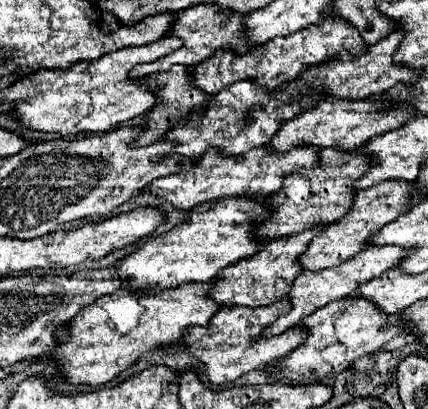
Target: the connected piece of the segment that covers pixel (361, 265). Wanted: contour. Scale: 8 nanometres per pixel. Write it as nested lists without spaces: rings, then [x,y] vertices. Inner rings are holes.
[[[365,248],[357,256],[353,256],[351,260],[345,260],[339,266],[325,268],[325,270],[319,270],[319,272],[307,272],[307,270],[301,272],[295,278],[291,290],[287,292],[287,300],[291,300],[291,310],[285,312],[283,316],[279,316],[269,326],[265,326],[261,336],[271,338],[271,336],[277,336],[277,334],[283,334],[285,330],[293,328],[299,320],[303,320],[303,316],[307,316],[307,312],[315,312],[315,310],[323,308],[325,304],[329,304],[333,300],[341,300],[341,298],[349,296],[351,292],[355,292],[357,286],[381,276],[385,270],[393,268],[395,264],[399,264],[397,262],[399,256],[403,256],[403,252],[399,252],[399,248]]]

